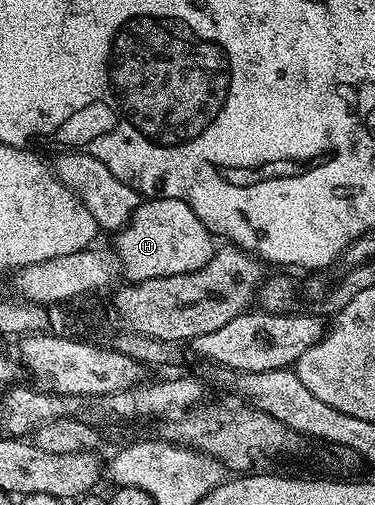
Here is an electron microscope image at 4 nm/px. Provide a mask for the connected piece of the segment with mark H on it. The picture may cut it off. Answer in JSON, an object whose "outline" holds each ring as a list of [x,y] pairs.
{"outline":[[[162,197],[140,202],[131,220],[118,232],[117,239],[122,274],[128,275],[126,278],[132,283],[193,273],[205,266],[217,250],[211,230],[185,201]]]}

